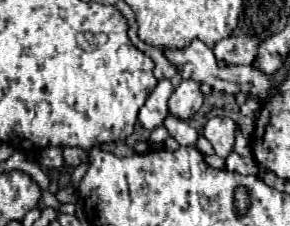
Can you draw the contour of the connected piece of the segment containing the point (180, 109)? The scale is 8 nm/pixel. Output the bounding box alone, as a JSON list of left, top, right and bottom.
[168,78,204,120]

